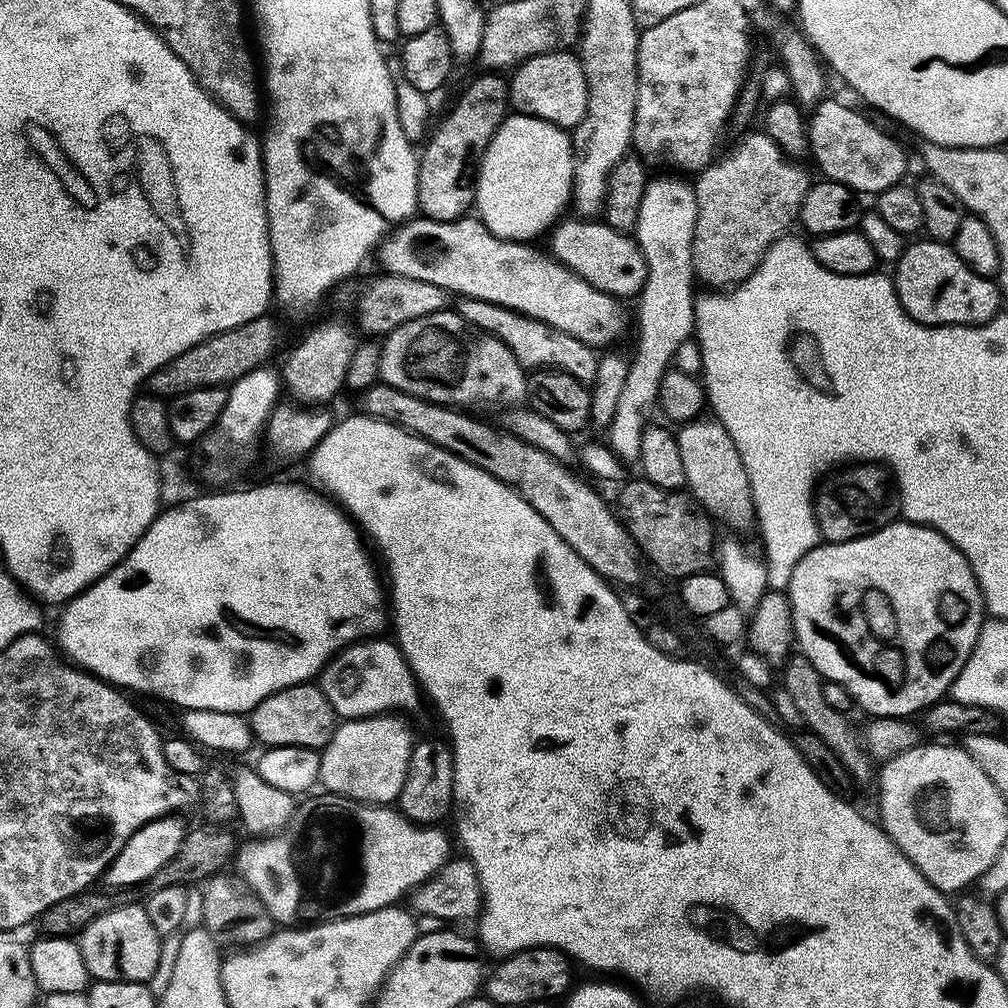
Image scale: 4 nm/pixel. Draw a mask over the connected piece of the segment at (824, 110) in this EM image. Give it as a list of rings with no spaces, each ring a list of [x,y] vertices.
[[[831,98],[819,102],[811,112],[813,112],[812,118],[810,116],[807,123],[810,154],[813,154],[825,179],[851,188],[855,193],[864,192],[869,196],[875,196],[905,179],[908,162],[903,148],[864,115]]]

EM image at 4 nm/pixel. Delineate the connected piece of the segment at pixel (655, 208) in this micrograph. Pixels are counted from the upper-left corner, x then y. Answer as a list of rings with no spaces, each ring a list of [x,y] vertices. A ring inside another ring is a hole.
[[[660,174],[664,176],[658,176],[656,178],[651,177],[645,186],[644,194],[642,196],[642,203],[639,206],[638,212],[638,222],[635,224],[633,228],[633,237],[637,242],[641,252],[645,256],[645,261],[647,262],[647,280],[645,282],[645,286],[640,292],[637,302],[638,303],[638,338],[636,340],[636,348],[634,350],[634,356],[631,355],[629,359],[629,366],[627,370],[626,381],[624,382],[624,387],[622,389],[622,393],[620,397],[618,397],[618,404],[616,406],[616,412],[614,412],[614,416],[610,425],[608,425],[606,429],[606,442],[613,453],[617,457],[621,459],[621,461],[629,462],[628,460],[632,460],[632,462],[637,461],[640,456],[641,450],[641,434],[643,434],[644,429],[647,428],[649,420],[648,418],[651,416],[653,410],[656,410],[659,394],[660,394],[660,386],[661,380],[665,375],[666,371],[669,370],[671,364],[673,363],[673,358],[676,354],[676,351],[680,346],[682,346],[683,342],[691,339],[693,332],[695,331],[695,297],[696,290],[694,290],[694,286],[696,287],[696,279],[695,272],[693,270],[693,234],[694,234],[694,226],[697,224],[697,194],[695,187],[688,181],[688,183],[684,180],[683,177],[674,175],[674,174]]]

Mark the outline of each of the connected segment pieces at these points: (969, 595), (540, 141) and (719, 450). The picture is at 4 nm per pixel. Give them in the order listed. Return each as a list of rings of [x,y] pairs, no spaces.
[[[893,522],[885,526],[885,528],[881,528],[878,532],[872,532],[868,536],[860,536],[856,540],[847,540],[846,542],[842,542],[841,544],[834,544],[831,542],[820,542],[817,543],[811,551],[809,551],[800,561],[798,562],[798,566],[794,570],[794,574],[792,575],[792,584],[794,586],[789,587],[787,589],[786,595],[788,597],[788,601],[790,602],[790,606],[796,610],[792,613],[792,630],[794,633],[794,640],[797,645],[800,644],[806,650],[806,655],[808,660],[817,668],[820,672],[820,675],[823,676],[825,681],[837,684],[838,686],[842,686],[847,690],[849,694],[852,695],[852,699],[854,701],[855,707],[865,708],[866,711],[869,712],[869,717],[872,718],[887,718],[887,717],[899,717],[899,718],[912,718],[912,715],[917,712],[917,714],[923,713],[925,709],[932,707],[937,701],[942,701],[945,699],[946,693],[949,691],[952,683],[954,682],[956,675],[962,670],[963,664],[967,661],[968,656],[972,652],[973,646],[975,646],[975,640],[979,636],[981,624],[986,620],[986,605],[984,602],[984,597],[980,595],[980,583],[976,581],[976,575],[973,574],[972,568],[968,565],[968,559],[959,552],[958,549],[953,548],[951,542],[942,535],[939,530],[927,525],[927,524],[913,524],[911,522]]]
[[[524,113],[510,114],[504,120],[502,126],[499,127],[499,130],[495,132],[490,146],[484,151],[483,158],[480,160],[480,169],[477,172],[476,180],[476,203],[474,205],[480,221],[486,225],[492,234],[503,240],[519,242],[535,241],[534,238],[542,233],[545,235],[559,221],[559,218],[563,215],[561,213],[562,208],[566,202],[569,203],[571,201],[574,168],[575,152],[572,148],[571,135],[565,129],[557,127],[556,124],[548,123],[544,119],[527,116]]]
[[[704,419],[685,423],[676,434],[682,468],[686,473],[685,485],[699,507],[715,521],[725,521],[734,530],[744,530],[755,521],[753,496],[745,466],[734,440],[719,420]]]

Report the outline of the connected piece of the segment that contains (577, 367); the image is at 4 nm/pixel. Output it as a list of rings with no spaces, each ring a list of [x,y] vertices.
[[[461,299],[458,311],[463,320],[476,324],[483,332],[491,332],[512,351],[520,365],[526,370],[557,369],[572,375],[579,383],[591,385],[596,372],[597,353],[588,344],[578,338],[566,334],[557,328],[535,320],[532,317],[520,315],[502,305],[490,301]]]

